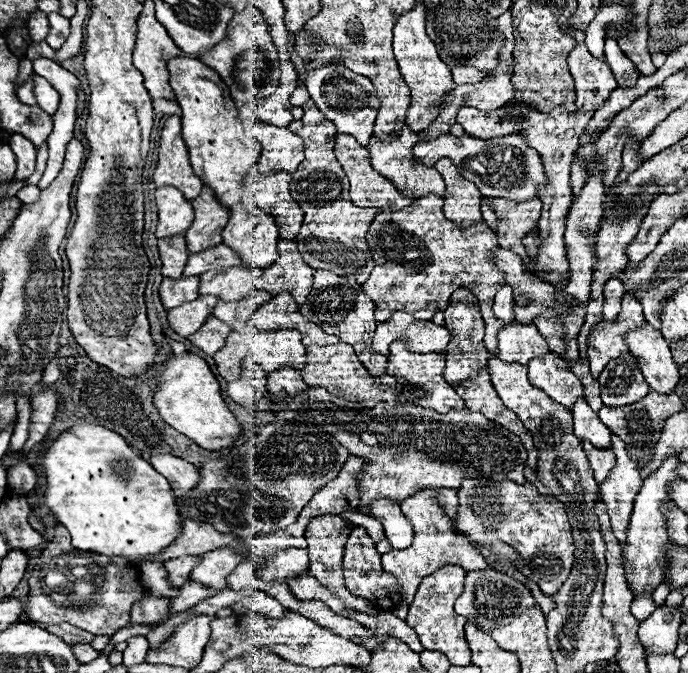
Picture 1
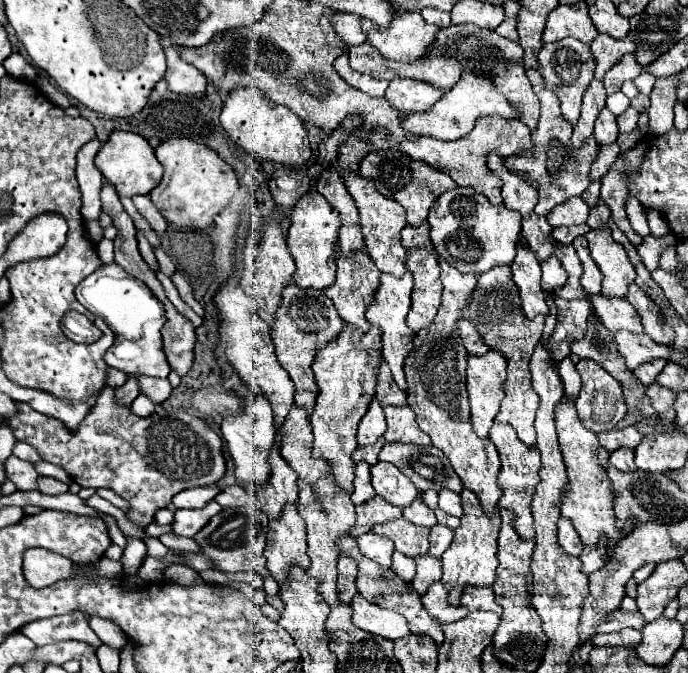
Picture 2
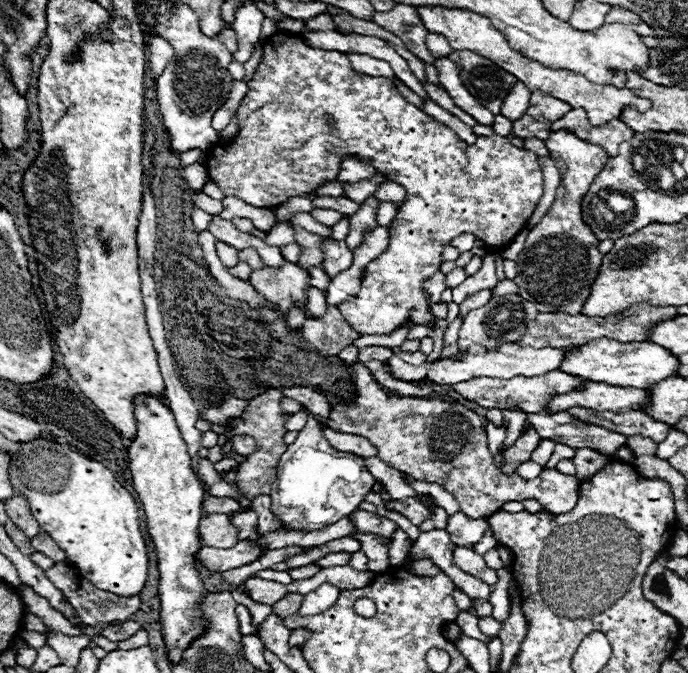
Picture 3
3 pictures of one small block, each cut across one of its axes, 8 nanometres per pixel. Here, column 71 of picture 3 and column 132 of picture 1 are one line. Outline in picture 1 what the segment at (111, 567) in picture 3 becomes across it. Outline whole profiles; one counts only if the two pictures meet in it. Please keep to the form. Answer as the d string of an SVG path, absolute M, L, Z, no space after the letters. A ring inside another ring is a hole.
M84 422L60 432L40 456L40 470L46 478L42 504L66 526L78 550L142 562L182 532L170 482L110 428Z

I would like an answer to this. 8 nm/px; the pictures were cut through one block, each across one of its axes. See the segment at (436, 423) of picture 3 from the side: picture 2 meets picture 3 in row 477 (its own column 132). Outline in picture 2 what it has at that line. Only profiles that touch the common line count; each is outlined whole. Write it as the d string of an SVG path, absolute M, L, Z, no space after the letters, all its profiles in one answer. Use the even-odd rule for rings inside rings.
M106 386L98 398L94 408L88 412L88 416L82 420L76 432L70 432L60 420L50 420L48 416L42 416L30 407L20 410L20 402L16 402L18 408L18 420L2 420L6 422L12 430L14 436L20 442L32 444L38 448L42 458L46 462L52 462L56 466L62 466L70 478L80 484L82 488L110 488L118 496L130 502L130 520L134 520L140 528L146 524L154 522L154 514L160 508L166 508L170 504L172 496L186 490L186 488L196 488L196 486L210 486L218 482L224 476L226 462L222 456L222 440L218 434L202 420L196 418L188 412L178 412L178 418L170 416L160 416L160 414L150 414L150 416L136 416L130 406L122 404L116 396L116 388ZM126 538L128 540L128 546L124 550L124 556L122 556L122 566L124 566L124 574L126 576L134 576L138 566L142 564L142 560L146 558L146 544L136 540L136 538Z

